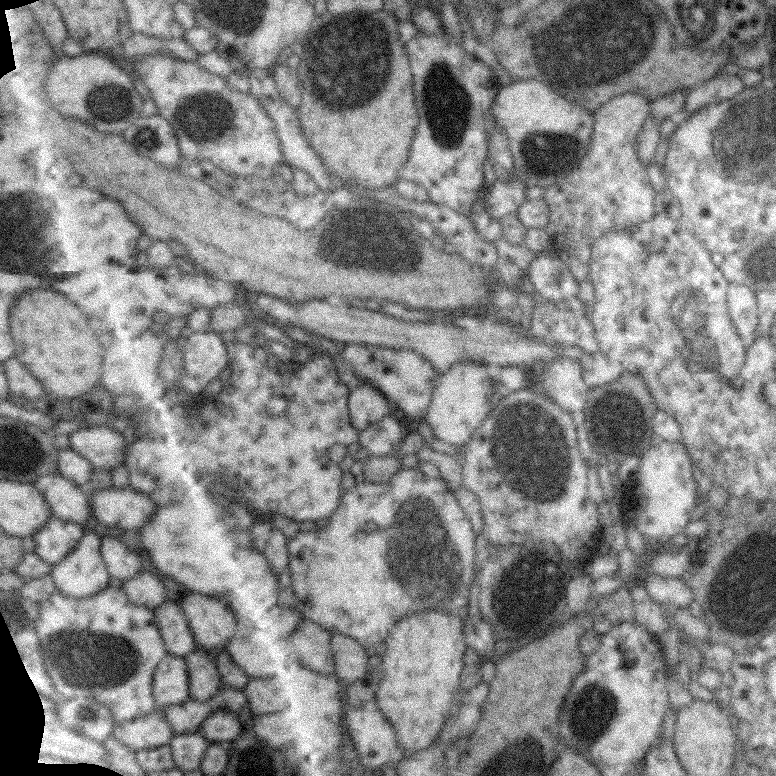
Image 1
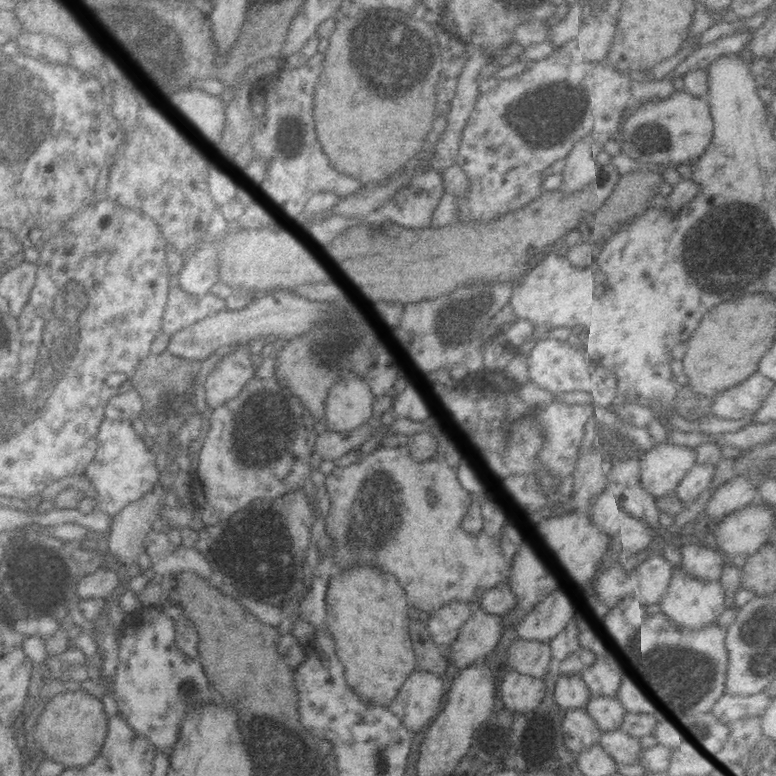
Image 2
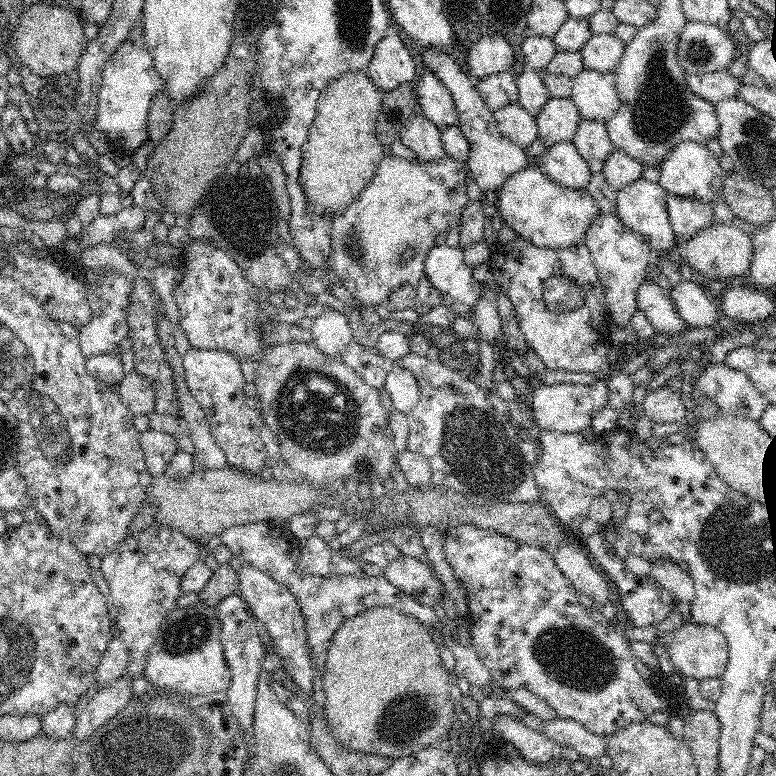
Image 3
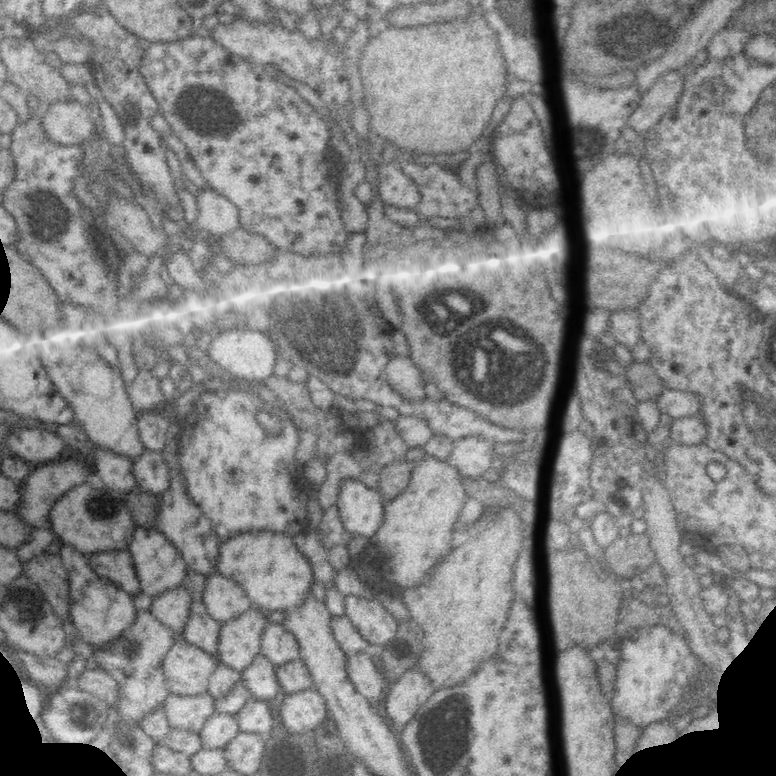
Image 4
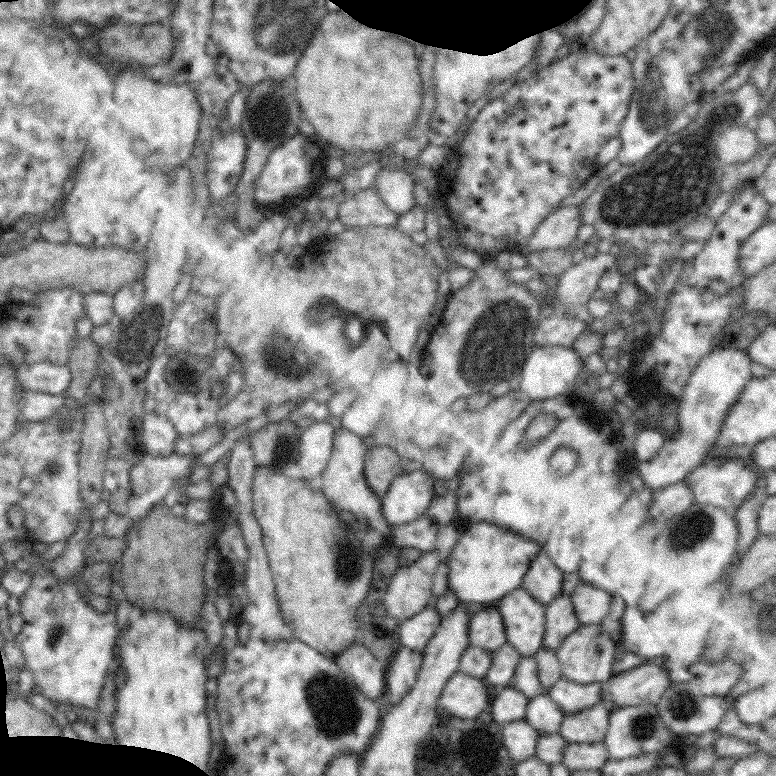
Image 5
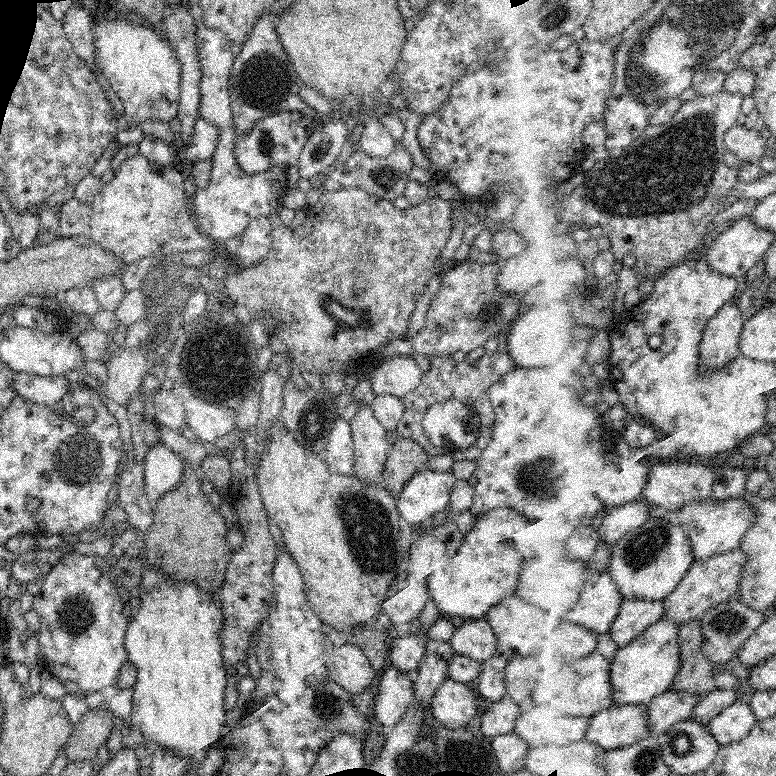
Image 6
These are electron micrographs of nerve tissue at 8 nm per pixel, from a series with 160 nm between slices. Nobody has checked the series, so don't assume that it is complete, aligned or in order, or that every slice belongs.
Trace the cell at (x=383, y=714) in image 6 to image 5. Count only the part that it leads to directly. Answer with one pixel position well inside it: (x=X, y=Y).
(x=401, y=674)

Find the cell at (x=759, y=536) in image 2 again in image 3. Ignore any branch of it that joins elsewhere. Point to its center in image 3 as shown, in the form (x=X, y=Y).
(x=722, y=251)

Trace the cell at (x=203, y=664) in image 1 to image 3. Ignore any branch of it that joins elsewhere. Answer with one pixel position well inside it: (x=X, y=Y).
(x=556, y=121)

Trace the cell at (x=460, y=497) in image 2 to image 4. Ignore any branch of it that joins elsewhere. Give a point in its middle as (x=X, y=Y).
(x=417, y=531)

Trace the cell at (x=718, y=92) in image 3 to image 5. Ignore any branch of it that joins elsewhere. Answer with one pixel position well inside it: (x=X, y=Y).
(x=641, y=686)

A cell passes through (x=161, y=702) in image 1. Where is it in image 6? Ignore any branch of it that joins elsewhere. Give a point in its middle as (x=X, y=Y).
(x=581, y=689)

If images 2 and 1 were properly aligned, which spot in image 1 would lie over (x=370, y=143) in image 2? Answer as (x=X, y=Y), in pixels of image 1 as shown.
(x=375, y=137)

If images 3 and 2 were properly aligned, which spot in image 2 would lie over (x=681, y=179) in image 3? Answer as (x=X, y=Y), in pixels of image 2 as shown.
(x=676, y=612)

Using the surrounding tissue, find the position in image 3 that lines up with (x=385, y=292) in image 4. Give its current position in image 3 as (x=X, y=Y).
(x=418, y=478)

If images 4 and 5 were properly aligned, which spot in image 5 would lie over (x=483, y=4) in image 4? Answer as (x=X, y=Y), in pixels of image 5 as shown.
(x=330, y=17)

